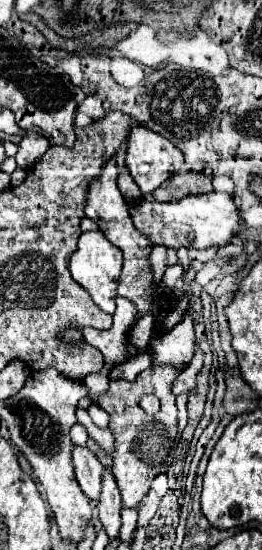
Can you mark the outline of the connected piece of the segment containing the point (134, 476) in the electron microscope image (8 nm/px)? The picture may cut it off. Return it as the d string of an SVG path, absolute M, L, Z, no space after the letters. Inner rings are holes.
M162 364L150 366L142 370L134 382L128 380L110 380L108 392L100 398L100 406L110 414L110 430L116 438L116 454L112 472L116 476L122 504L126 508L136 508L142 496L150 490L150 482L168 470L172 464L170 450L174 448L174 438L178 436L178 412L176 412L176 398L172 394L174 380L184 372L184 368ZM144 394L158 396L162 408L156 416L144 414L140 408L140 400Z

